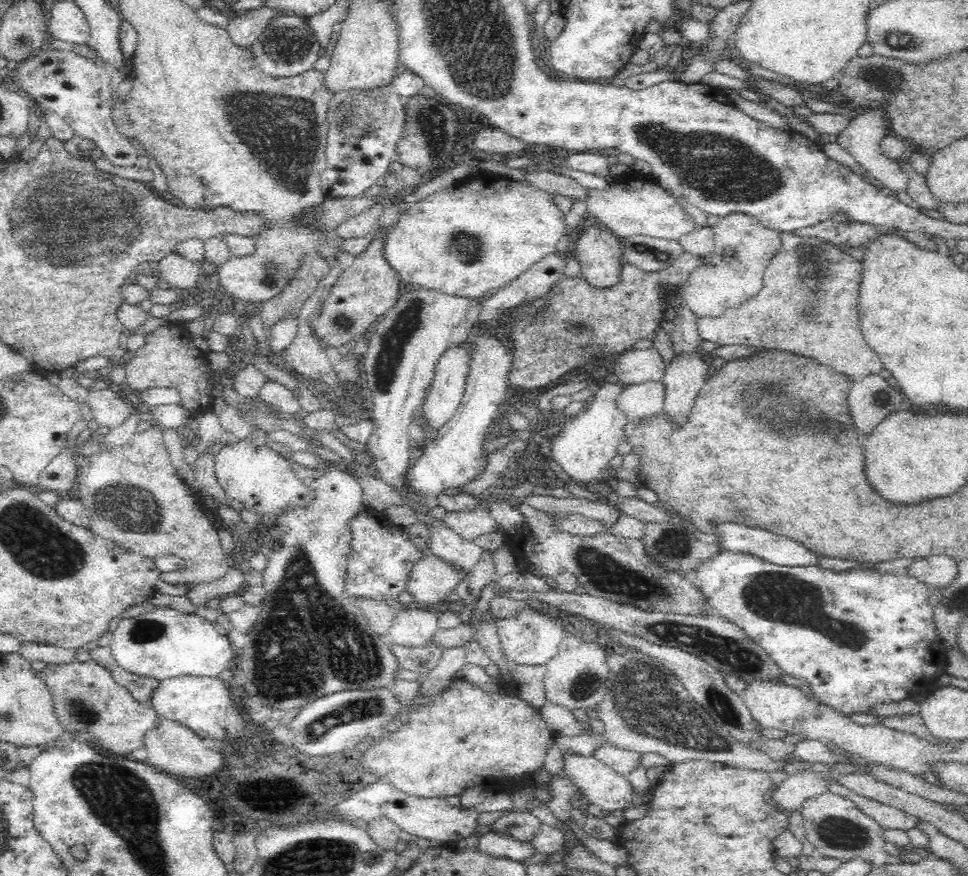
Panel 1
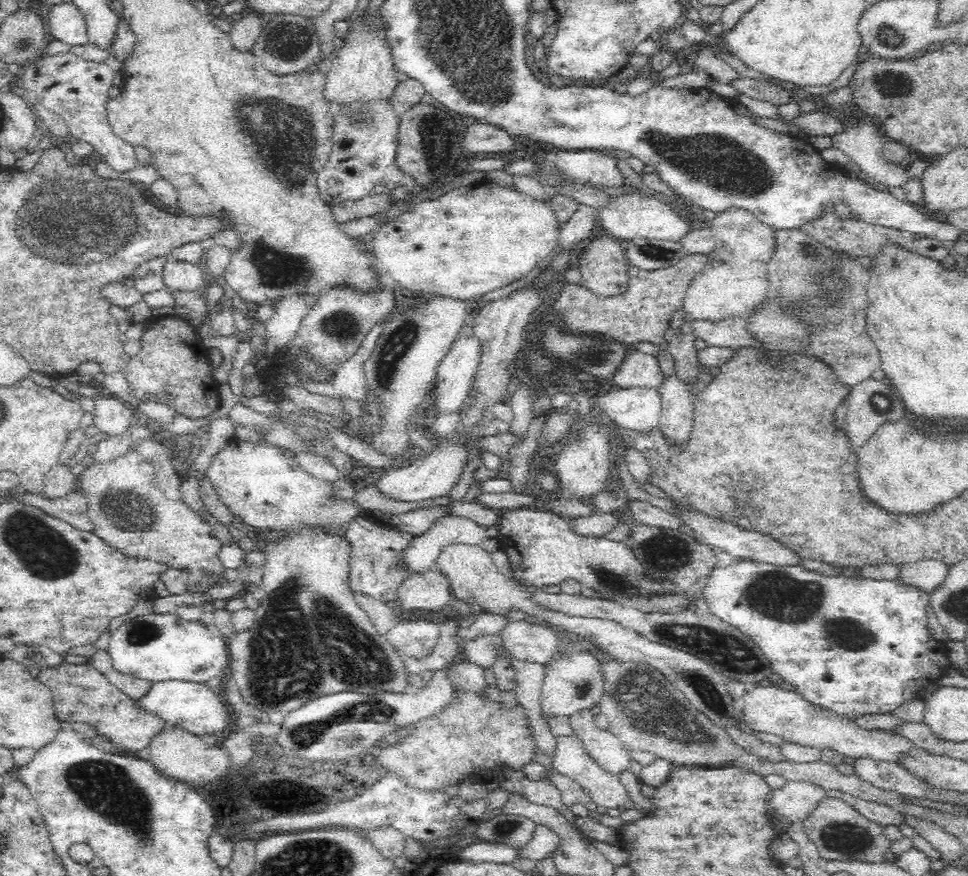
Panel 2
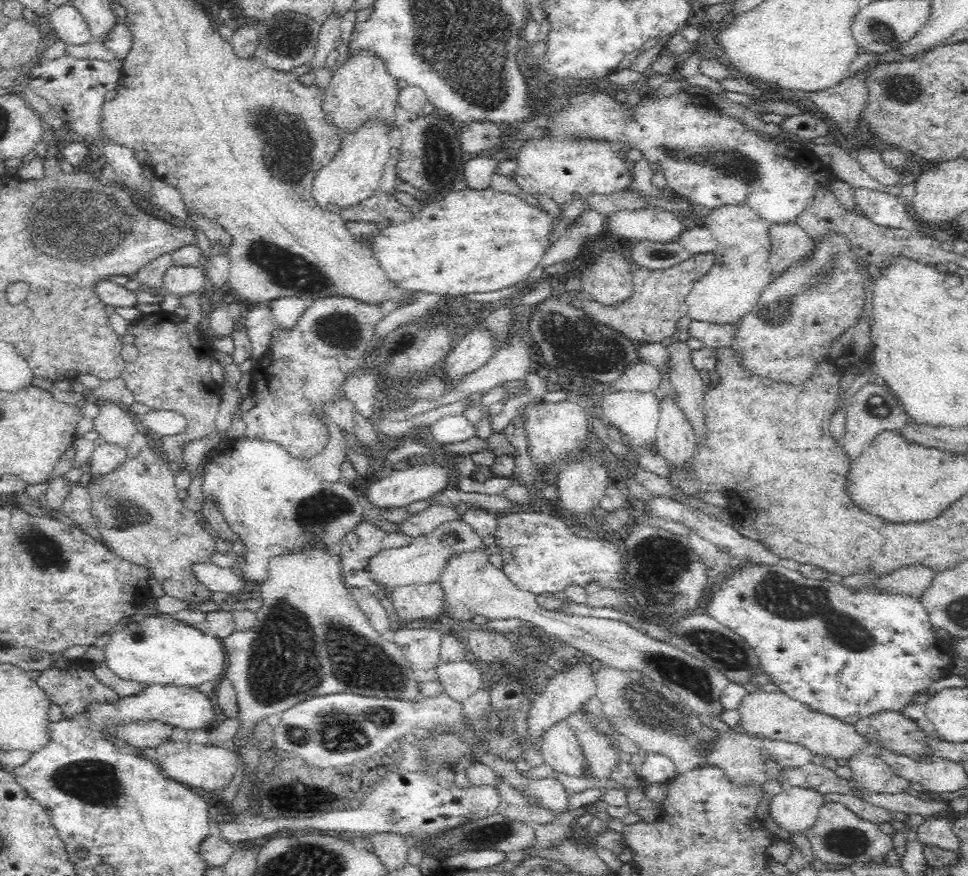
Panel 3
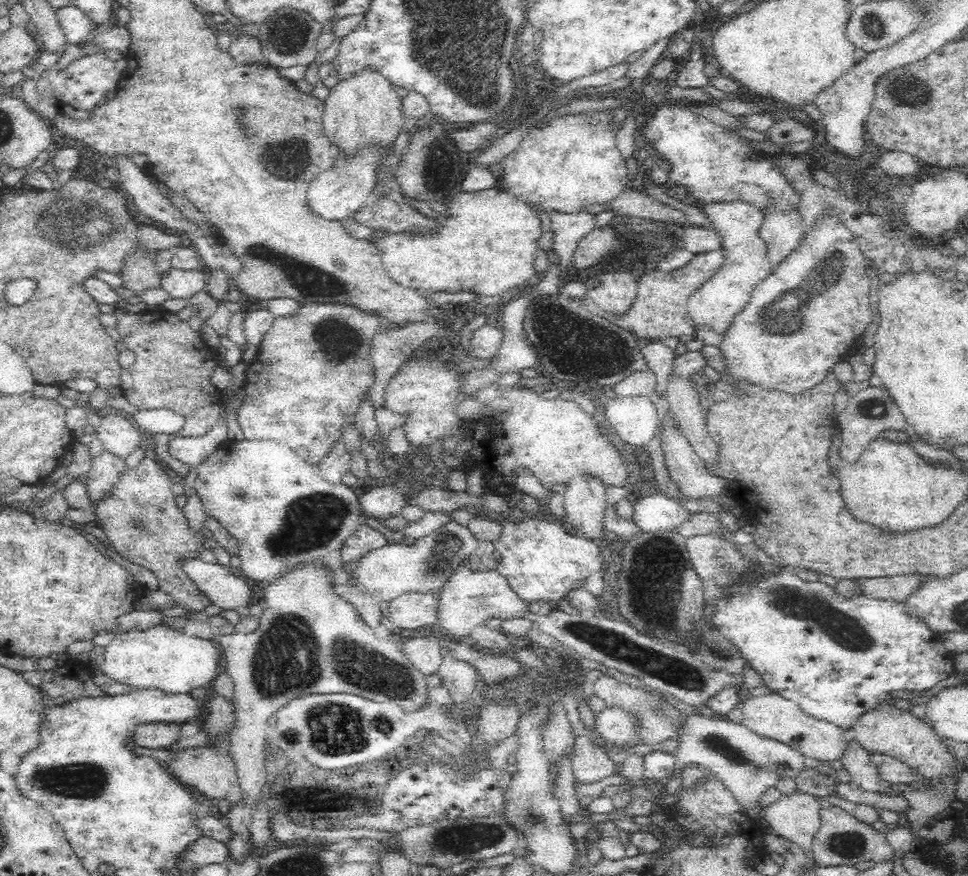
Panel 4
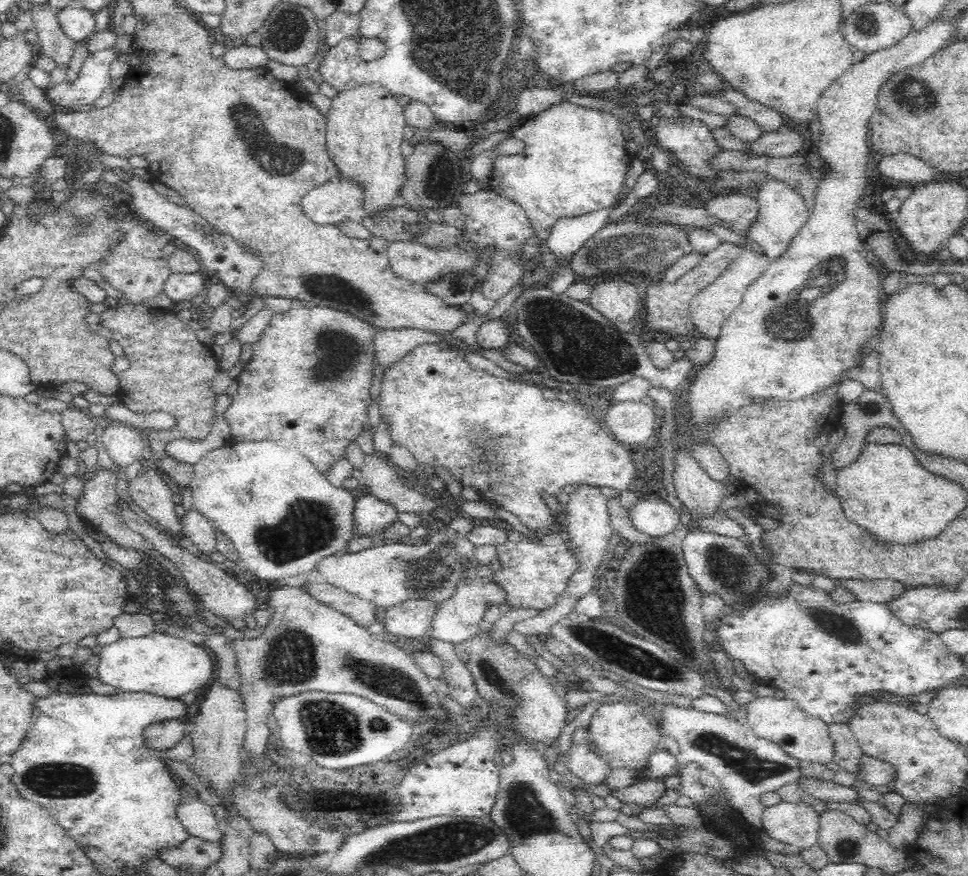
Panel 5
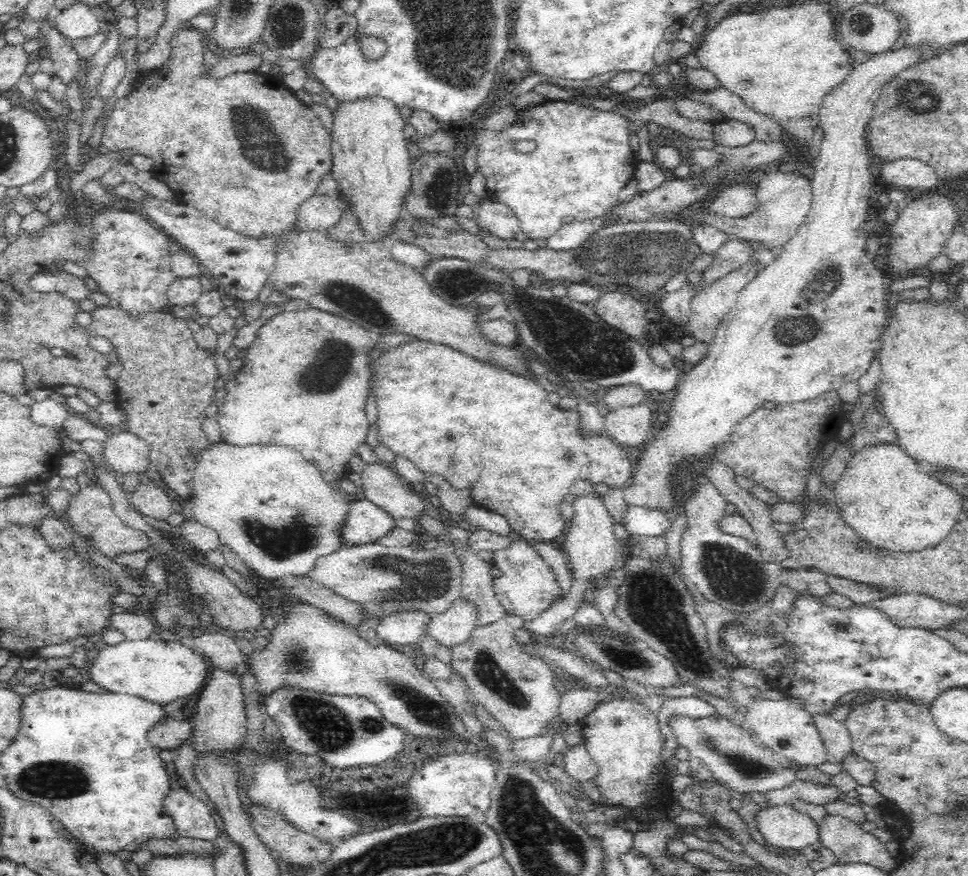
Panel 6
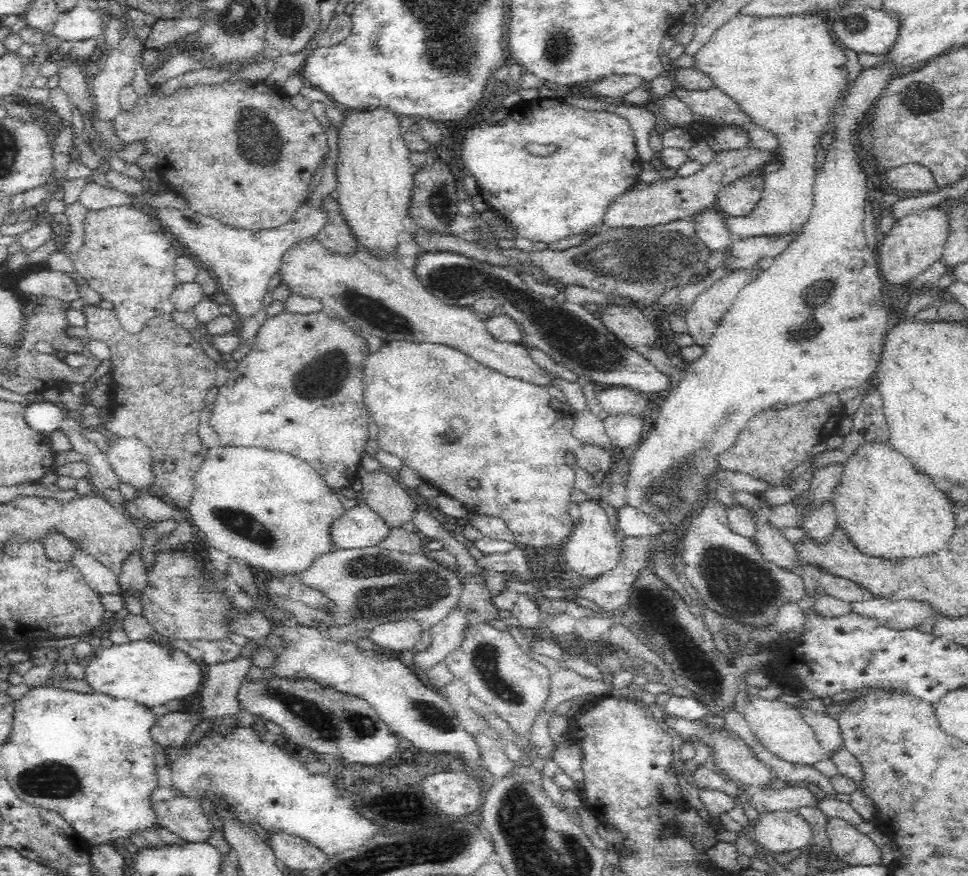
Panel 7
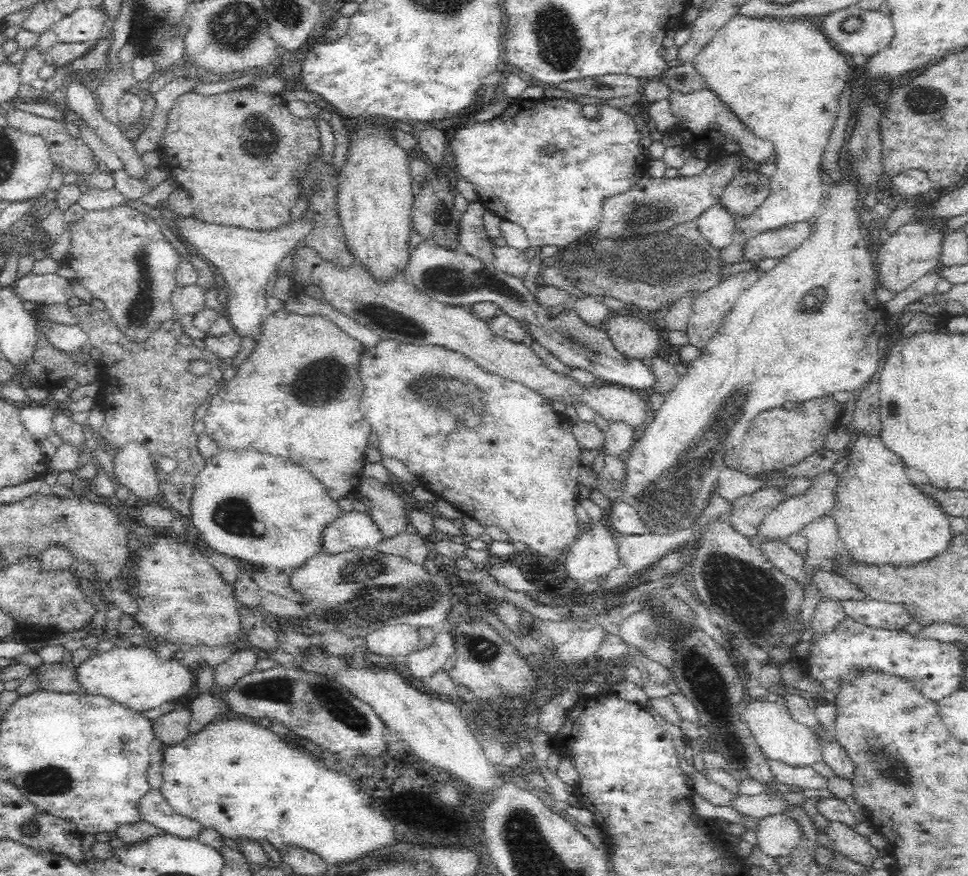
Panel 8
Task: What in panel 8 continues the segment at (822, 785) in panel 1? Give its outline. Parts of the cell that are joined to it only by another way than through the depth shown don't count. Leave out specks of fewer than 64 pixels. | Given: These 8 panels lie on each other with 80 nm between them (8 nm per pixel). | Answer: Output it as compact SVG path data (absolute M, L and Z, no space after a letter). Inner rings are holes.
M784 813L758 820L757 842L769 857L788 856L802 840L802 826Z

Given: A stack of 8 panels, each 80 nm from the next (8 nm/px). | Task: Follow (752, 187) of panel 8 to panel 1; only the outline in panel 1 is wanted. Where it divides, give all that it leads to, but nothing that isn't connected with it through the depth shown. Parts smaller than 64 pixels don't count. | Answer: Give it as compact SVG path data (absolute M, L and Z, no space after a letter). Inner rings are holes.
M732 212L712 222L712 230L715 236L713 251L702 258L702 266L690 272L679 293L684 305L699 317L720 316L724 309L734 308L756 296L764 286L766 268L782 246L779 231L770 230L741 212Z

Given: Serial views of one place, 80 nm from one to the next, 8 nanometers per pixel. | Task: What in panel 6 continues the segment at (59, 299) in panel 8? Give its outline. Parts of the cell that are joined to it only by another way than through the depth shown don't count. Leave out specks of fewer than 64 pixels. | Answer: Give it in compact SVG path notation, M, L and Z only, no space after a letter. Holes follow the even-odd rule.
M36 274L36 276L30 278L28 287L36 294L40 292L60 292L65 296L72 296L73 300L76 301L88 300L93 292L86 286L83 278L72 276L72 274Z

